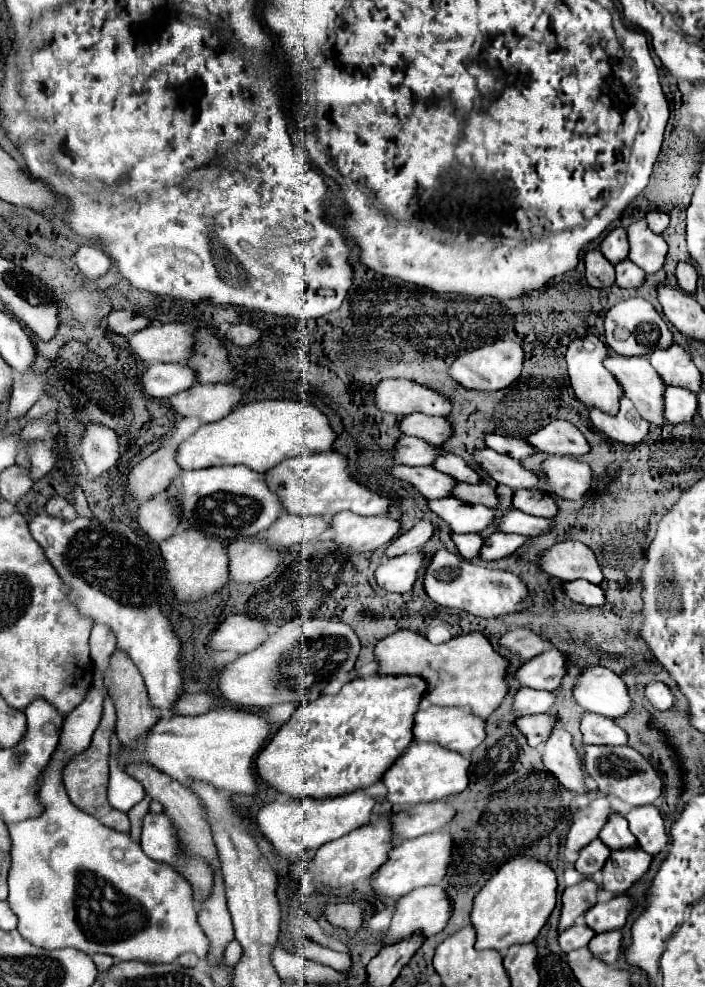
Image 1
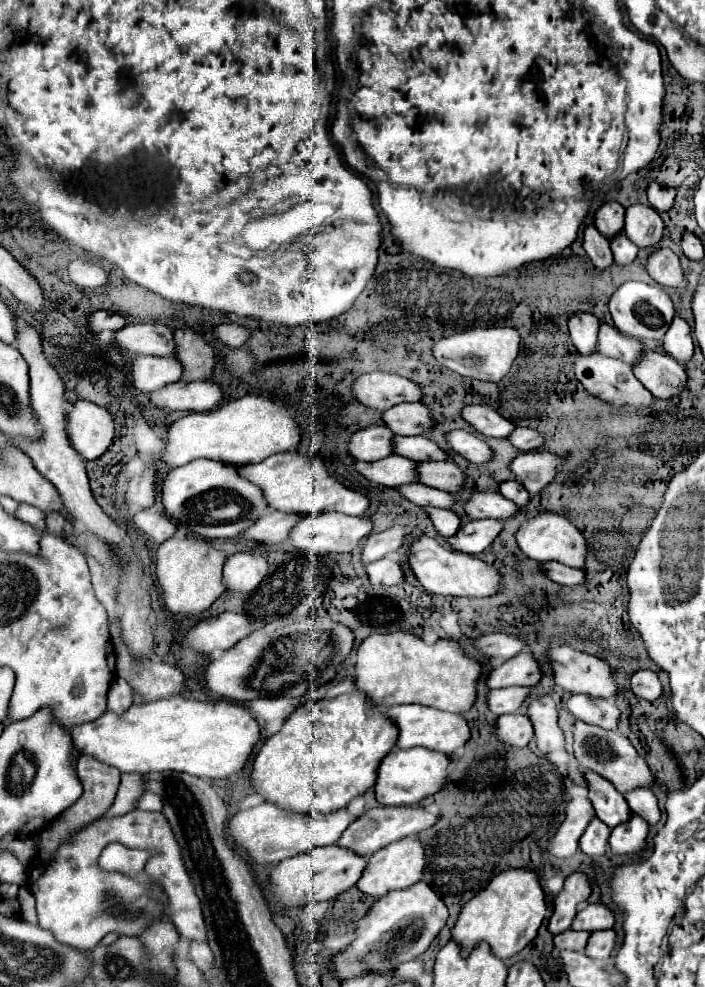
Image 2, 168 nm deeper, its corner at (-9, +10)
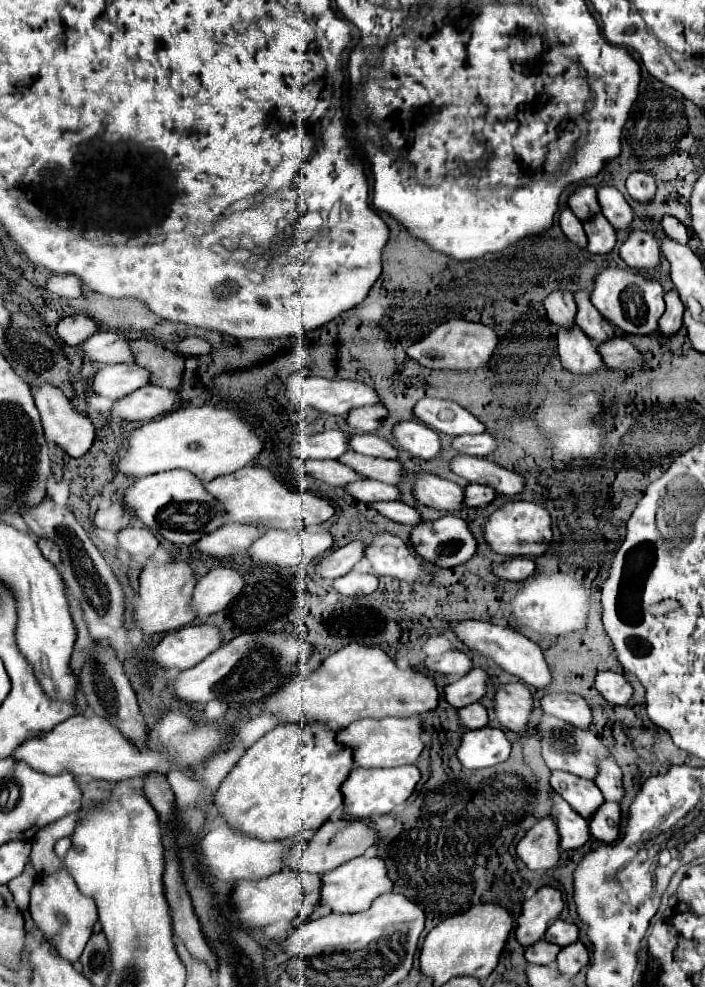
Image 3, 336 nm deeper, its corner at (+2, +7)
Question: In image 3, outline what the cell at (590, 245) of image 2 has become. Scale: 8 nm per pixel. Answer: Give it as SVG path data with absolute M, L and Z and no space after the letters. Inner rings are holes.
M569 209L561 211L559 225L561 225L563 233L567 235L567 239L571 239L577 247L581 247L581 249L587 247L587 237L585 237L585 231L583 231L583 223L579 219L575 219L575 215Z

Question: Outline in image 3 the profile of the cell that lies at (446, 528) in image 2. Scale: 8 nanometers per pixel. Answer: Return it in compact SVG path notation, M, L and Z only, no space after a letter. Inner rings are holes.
M383 501L383 503L367 503L367 505L371 509L375 509L379 515L383 515L383 517L395 521L395 523L417 525L417 523L423 521L413 507L409 507L409 505L401 503L401 501Z

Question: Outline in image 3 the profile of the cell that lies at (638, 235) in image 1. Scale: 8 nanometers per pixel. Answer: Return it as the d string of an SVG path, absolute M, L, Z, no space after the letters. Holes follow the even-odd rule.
M597 187L597 199L601 213L615 229L629 229L633 221L633 209L615 187Z

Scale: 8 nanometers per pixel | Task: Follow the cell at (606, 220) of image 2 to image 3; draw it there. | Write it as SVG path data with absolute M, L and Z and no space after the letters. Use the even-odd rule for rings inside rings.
M581 185L581 187L577 187L575 193L569 195L567 205L575 213L577 219L587 221L595 213L599 213L599 203L597 203L597 197L595 197L595 187L593 185Z

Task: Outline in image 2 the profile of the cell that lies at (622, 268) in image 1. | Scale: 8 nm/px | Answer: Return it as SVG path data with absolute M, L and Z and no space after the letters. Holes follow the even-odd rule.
M624 232L610 240L610 248L612 248L612 254L614 254L614 262L618 266L628 266L628 264L632 264L636 260L638 246L632 244Z

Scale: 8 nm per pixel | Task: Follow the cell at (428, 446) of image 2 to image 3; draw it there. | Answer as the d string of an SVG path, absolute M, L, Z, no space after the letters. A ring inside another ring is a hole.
M367 433L351 435L349 449L355 453L361 453L361 455L383 457L383 459L395 459L397 457L397 449L389 441L385 441L377 435L367 435Z

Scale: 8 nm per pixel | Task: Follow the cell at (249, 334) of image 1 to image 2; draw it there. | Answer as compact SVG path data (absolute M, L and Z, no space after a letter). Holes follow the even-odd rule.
M220 324L216 328L216 338L228 346L238 348L238 346L244 346L246 340L250 338L250 330L238 324Z

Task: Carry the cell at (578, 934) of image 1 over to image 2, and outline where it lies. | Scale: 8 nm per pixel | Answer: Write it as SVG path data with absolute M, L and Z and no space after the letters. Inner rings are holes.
M566 930L566 932L554 936L554 944L556 944L556 948L560 948L560 950L584 950L588 938L590 938L590 932Z

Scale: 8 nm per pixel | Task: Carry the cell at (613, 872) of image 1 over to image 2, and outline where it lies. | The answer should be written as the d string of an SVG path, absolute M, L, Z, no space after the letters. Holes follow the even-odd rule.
M632 814L632 818L626 824L612 828L608 844L614 856L634 856L648 848L646 836L648 836L648 824L640 816Z

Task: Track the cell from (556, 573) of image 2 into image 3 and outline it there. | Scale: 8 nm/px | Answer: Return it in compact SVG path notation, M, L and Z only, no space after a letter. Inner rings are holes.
M507 559L499 565L491 565L491 571L499 579L507 581L525 581L535 573L535 563L529 559Z

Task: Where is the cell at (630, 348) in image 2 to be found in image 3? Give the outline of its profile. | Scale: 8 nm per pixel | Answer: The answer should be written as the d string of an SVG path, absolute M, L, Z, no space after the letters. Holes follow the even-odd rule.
M577 291L575 293L575 303L577 303L577 315L575 315L575 323L599 345L607 339L611 339L611 335L615 337L615 331L611 327L611 323L607 323L607 319L603 319L603 315L599 315L599 311L591 305L589 295L585 291Z

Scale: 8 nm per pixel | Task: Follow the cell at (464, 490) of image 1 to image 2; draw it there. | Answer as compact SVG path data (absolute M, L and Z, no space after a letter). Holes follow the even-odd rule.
M420 462L420 482L444 492L460 492L464 488L464 470L454 462Z

